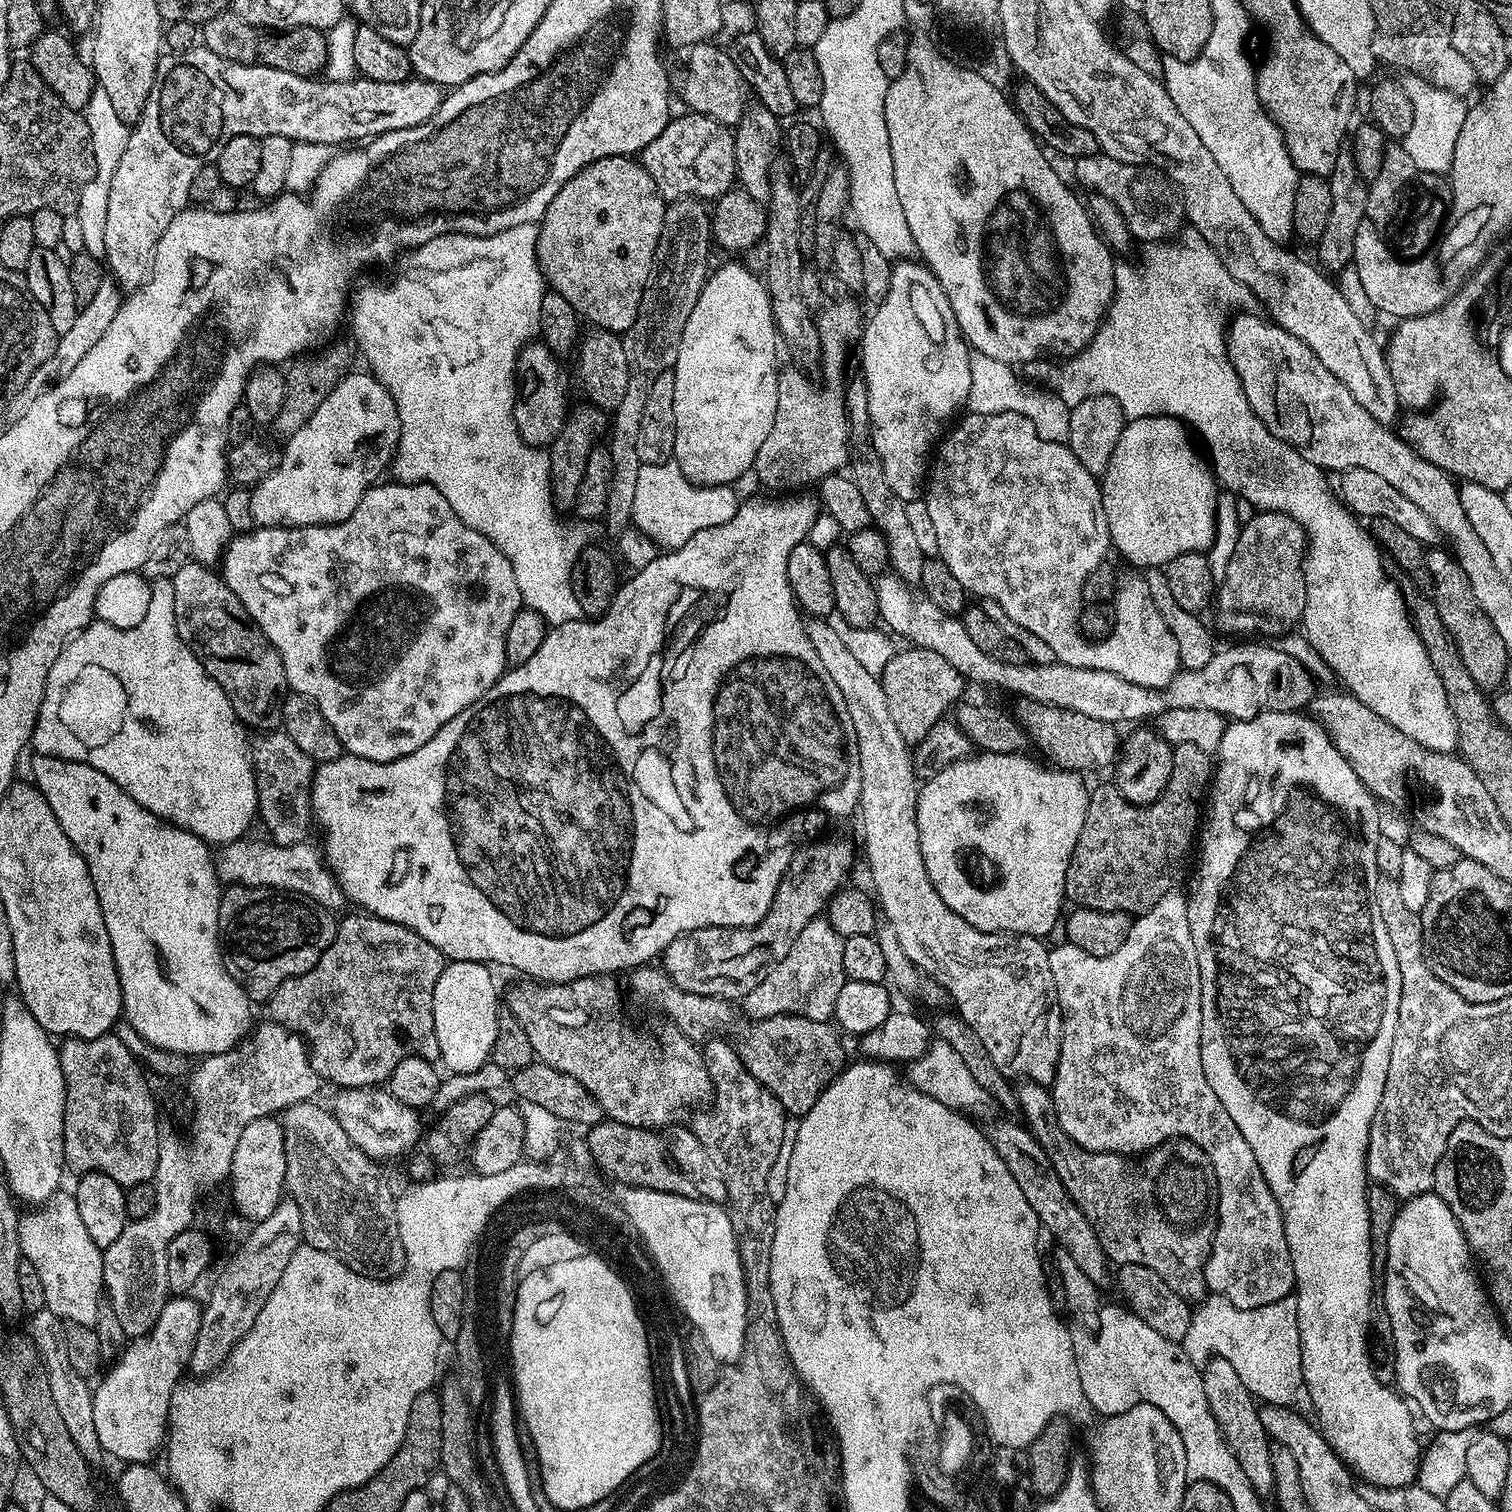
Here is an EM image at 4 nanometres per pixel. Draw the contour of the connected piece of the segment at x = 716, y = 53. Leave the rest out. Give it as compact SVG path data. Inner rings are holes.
M716 42L696 44L687 49L688 73L680 84L680 96L688 103L687 107L698 114L706 114L720 124L735 126L744 117L745 108L750 104L750 93L738 70L735 59L728 56Z

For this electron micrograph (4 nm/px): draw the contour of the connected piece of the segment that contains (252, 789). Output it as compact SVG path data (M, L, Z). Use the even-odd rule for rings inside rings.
M168 634L164 638L164 644L152 648L150 654L152 660L148 664L110 664L110 658L102 658L98 650L80 650L78 637L76 635L71 637L58 654L54 666L50 666L42 706L36 719L36 728L32 732L31 747L33 749L36 747L35 751L45 756L60 756L63 760L81 760L83 764L94 766L94 770L102 770L102 774L106 774L122 790L126 790L126 794L130 794L134 802L143 804L146 810L150 810L158 818L176 828L181 828L183 832L194 834L209 846L232 844L247 833L244 831L247 830L248 823L251 820L255 821L258 816L256 775L252 769L253 753L250 751L250 740L248 744L249 733L236 717L234 706L222 690L222 686L218 686L214 677L205 670L200 657L187 644L178 644L178 638L174 638L174 634Z

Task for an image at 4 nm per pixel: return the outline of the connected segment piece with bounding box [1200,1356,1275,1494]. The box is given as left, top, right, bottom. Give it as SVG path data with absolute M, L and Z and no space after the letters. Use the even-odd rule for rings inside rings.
M1221 1356L1211 1357L1203 1365L1200 1377L1202 1390L1206 1390L1206 1402L1210 1402L1210 1410L1222 1430L1224 1441L1230 1446L1234 1458L1238 1458L1243 1473L1250 1478L1252 1488L1257 1494L1271 1493L1275 1489L1274 1466L1270 1466L1272 1444L1267 1428L1262 1424L1256 1397L1246 1390L1242 1378L1238 1378L1238 1370L1234 1370L1234 1366Z

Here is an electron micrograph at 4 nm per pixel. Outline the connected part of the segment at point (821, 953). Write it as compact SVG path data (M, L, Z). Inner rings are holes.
M827 918L811 920L802 929L802 934L794 938L794 946L790 946L786 958L767 969L762 982L758 982L758 986L754 986L754 990L744 996L743 1015L749 1020L801 1016L811 1020L831 1021L838 990L842 990L846 979L842 966L844 942L845 937L837 934Z

